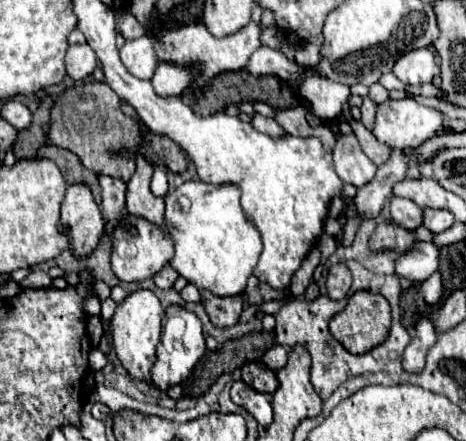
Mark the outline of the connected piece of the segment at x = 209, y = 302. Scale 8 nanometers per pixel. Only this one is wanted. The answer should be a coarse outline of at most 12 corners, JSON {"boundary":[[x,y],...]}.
{"boundary":[[202,293],[202,305],[214,327],[238,323],[244,295]]}

